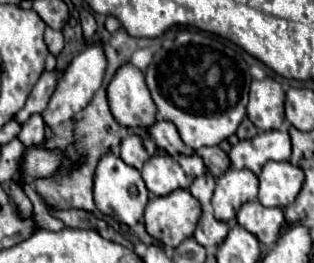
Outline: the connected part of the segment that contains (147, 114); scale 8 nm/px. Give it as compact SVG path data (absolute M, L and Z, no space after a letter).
M131 64L117 70L107 88L113 118L123 128L151 128L155 124L155 104L145 84L145 76Z

